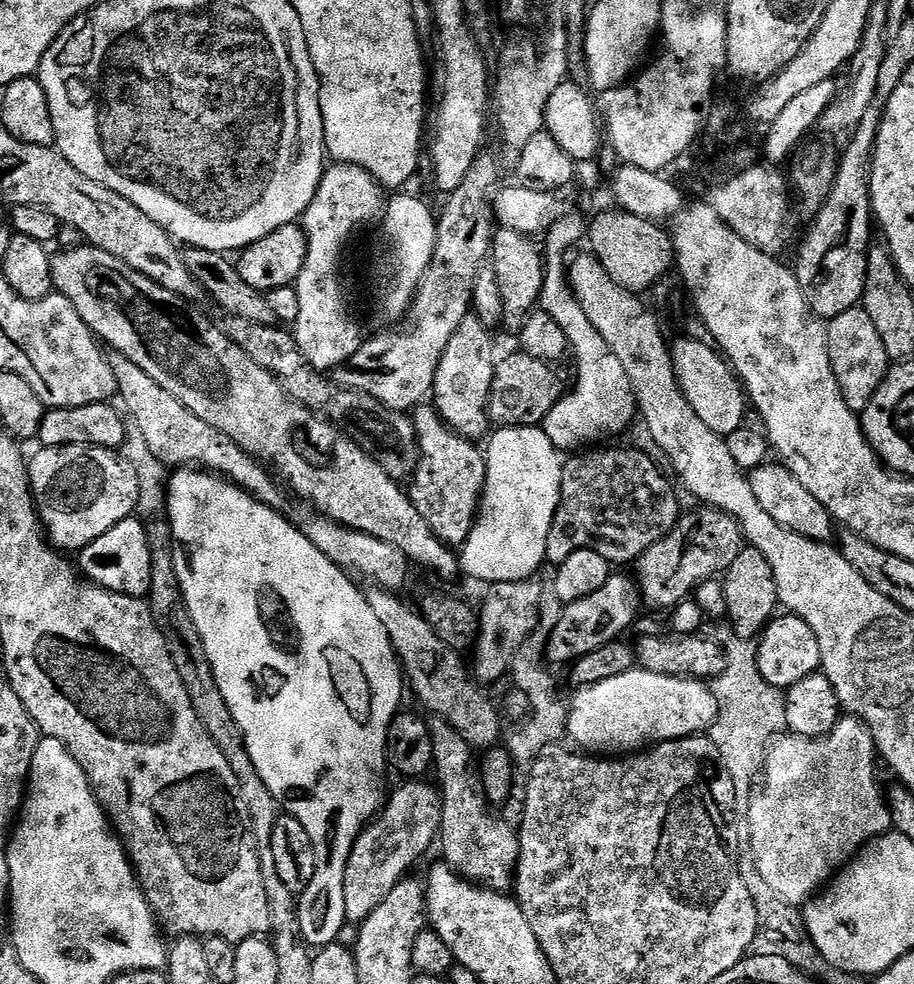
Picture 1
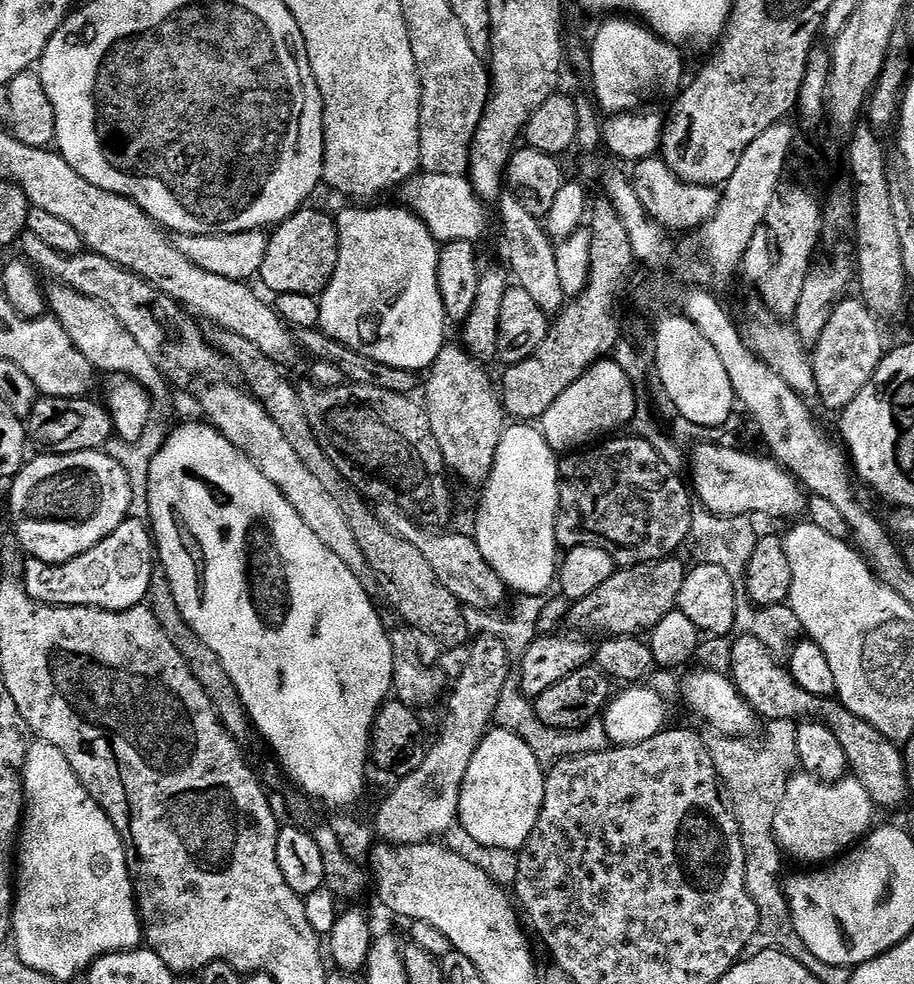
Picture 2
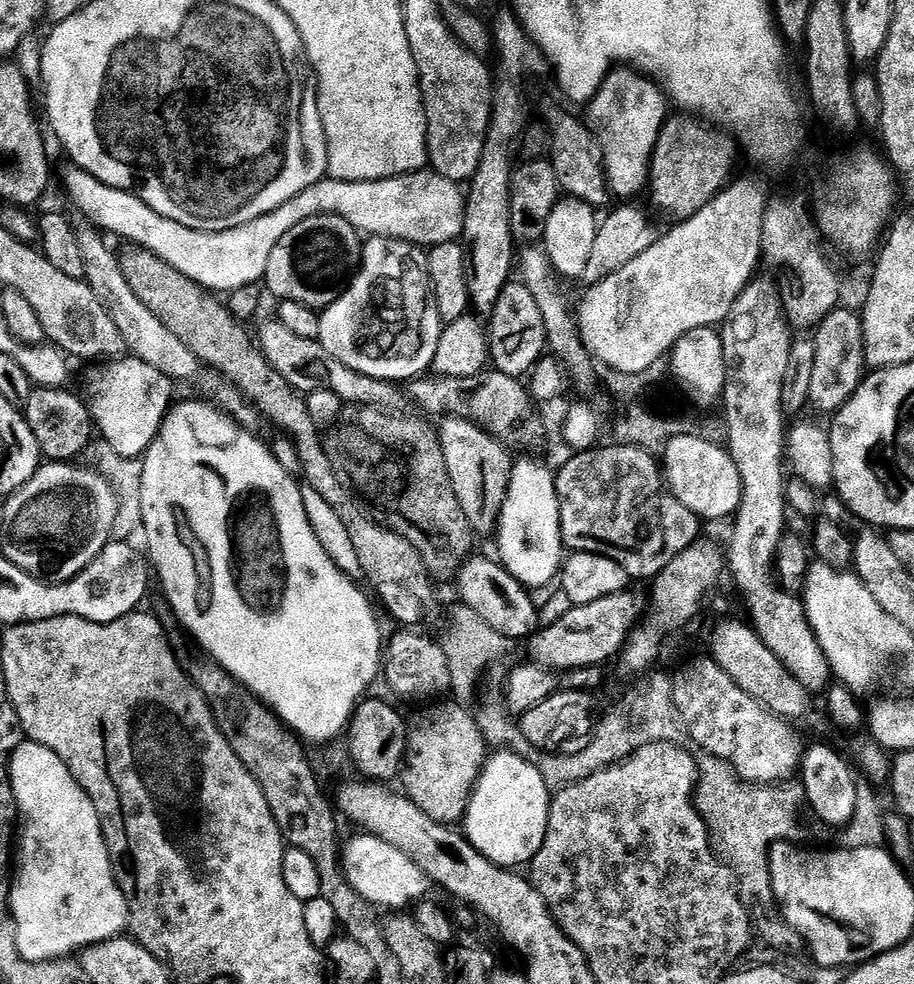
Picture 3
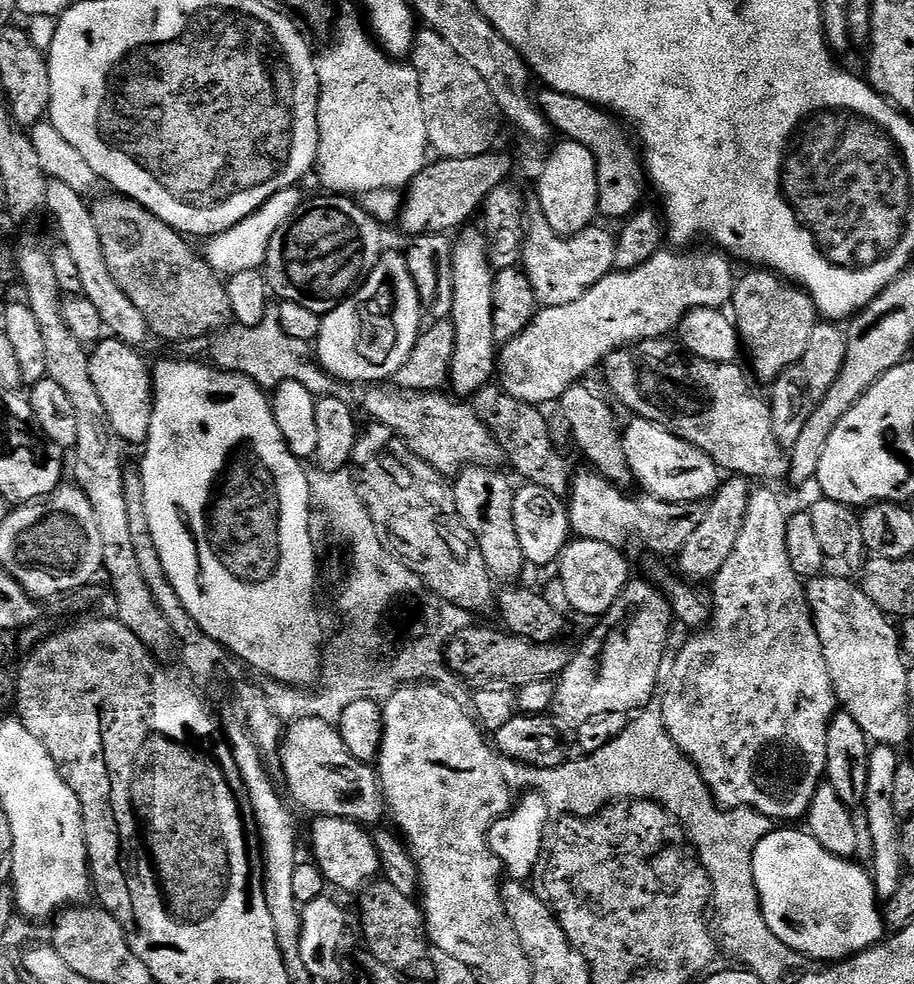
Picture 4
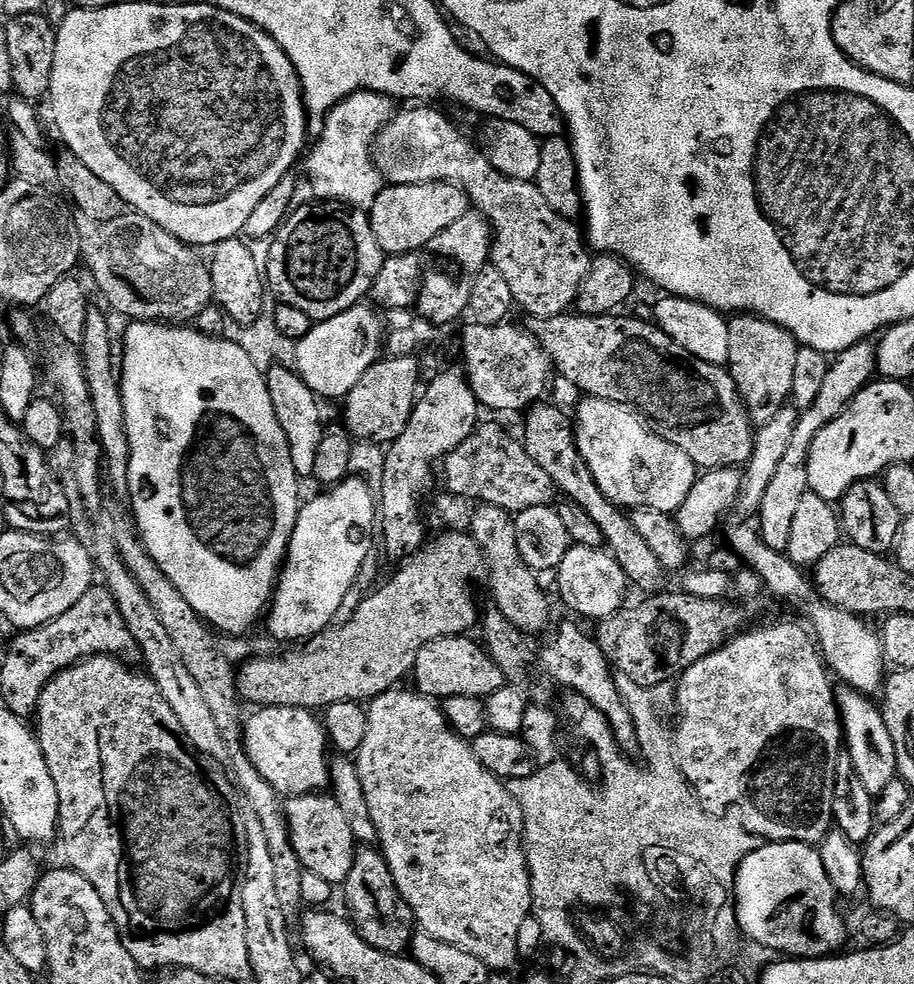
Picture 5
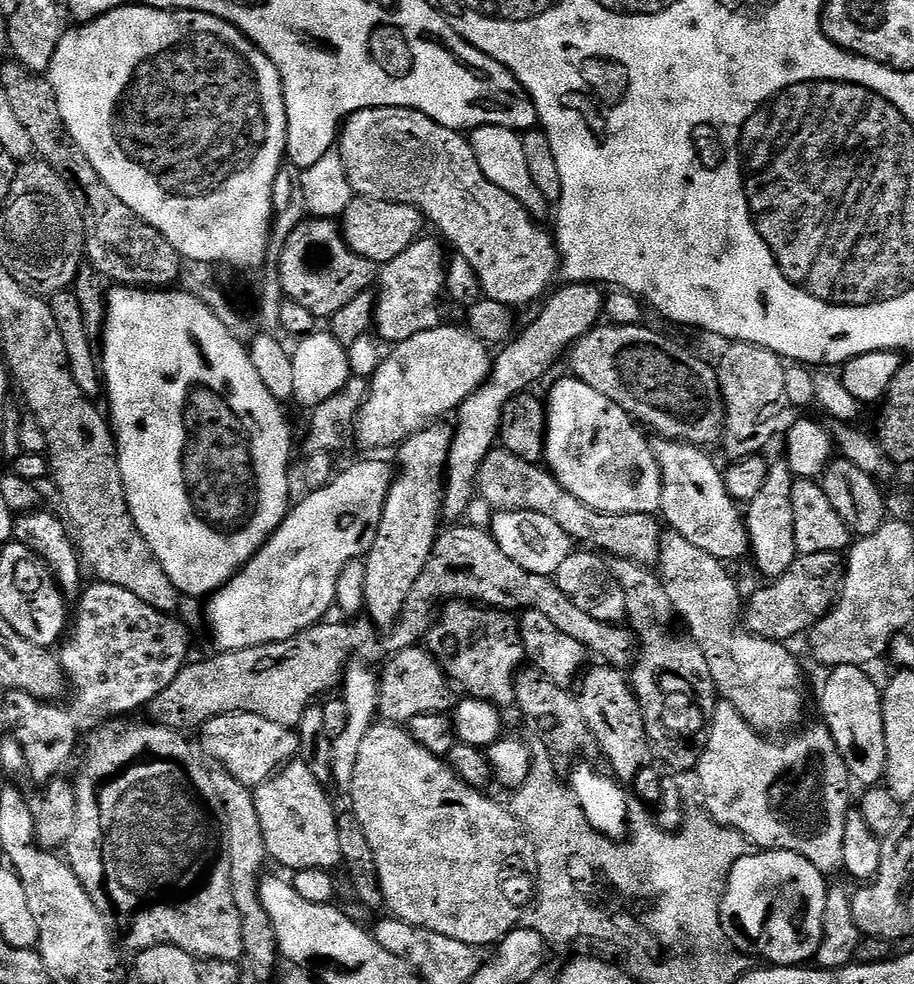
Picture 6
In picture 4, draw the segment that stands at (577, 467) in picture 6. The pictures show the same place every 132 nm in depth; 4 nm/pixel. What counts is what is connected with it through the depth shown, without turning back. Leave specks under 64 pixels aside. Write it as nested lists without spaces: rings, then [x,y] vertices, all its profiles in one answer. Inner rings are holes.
[[[636,418],[631,422],[622,432],[625,458],[633,481],[641,484],[647,495],[667,504],[694,504],[715,496],[722,483],[722,472],[708,455],[649,420]]]

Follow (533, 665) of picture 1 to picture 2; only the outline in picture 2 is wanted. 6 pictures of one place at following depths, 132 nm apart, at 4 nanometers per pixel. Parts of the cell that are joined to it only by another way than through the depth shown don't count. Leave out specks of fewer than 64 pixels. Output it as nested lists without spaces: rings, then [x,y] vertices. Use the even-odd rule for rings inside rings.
[[[510,678],[502,689],[502,698],[498,698],[495,727],[512,731],[518,735],[540,760],[544,766],[551,766],[557,760],[565,760],[571,756],[585,756],[591,752],[603,752],[609,747],[610,741],[604,730],[603,723],[593,722],[576,728],[572,732],[559,732],[556,728],[546,726],[538,718],[536,705],[525,692],[520,689],[519,679]]]

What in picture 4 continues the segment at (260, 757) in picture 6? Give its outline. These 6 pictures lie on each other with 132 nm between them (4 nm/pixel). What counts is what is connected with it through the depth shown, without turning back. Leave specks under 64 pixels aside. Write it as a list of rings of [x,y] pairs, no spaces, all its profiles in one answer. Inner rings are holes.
[[[304,718],[287,725],[283,741],[280,745],[278,760],[284,763],[284,780],[288,783],[287,795],[292,795],[291,803],[313,812],[313,817],[333,816],[343,820],[351,820],[361,826],[376,826],[386,816],[386,801],[380,790],[380,778],[372,764],[363,764],[346,750],[346,742],[342,742],[339,731],[333,725],[318,718]]]

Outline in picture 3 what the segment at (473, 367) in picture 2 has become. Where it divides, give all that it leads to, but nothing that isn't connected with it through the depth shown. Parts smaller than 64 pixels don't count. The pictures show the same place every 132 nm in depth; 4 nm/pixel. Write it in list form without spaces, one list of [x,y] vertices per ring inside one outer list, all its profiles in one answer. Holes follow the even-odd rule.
[[[448,418],[439,425],[440,445],[444,448],[446,470],[450,474],[450,486],[458,497],[458,506],[470,522],[477,537],[491,537],[500,523],[500,511],[506,502],[508,483],[514,463],[509,449],[500,444],[489,432],[484,432],[469,420]]]

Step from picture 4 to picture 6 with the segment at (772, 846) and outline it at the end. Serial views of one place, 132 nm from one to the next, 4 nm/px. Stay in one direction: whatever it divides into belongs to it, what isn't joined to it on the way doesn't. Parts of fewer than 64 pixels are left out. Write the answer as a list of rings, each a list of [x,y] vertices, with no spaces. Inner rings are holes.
[[[760,850],[754,856],[744,856],[733,866],[732,872],[729,874],[728,884],[725,886],[724,900],[721,903],[721,924],[725,928],[726,935],[729,936],[730,942],[740,949],[741,952],[749,957],[761,956],[761,961],[767,962],[772,966],[804,966],[815,957],[818,946],[822,942],[824,935],[822,934],[822,914],[826,910],[826,894],[828,893],[830,884],[825,873],[817,870],[812,863],[806,858],[802,858],[793,852],[777,852],[775,850]]]

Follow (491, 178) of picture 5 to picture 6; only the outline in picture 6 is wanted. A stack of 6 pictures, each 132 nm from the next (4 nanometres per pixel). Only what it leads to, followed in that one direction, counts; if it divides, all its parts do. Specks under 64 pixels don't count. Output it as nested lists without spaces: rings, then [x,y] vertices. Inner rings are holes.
[[[367,108],[344,121],[338,148],[353,193],[418,209],[474,266],[487,299],[509,306],[532,304],[547,297],[557,283],[560,252],[553,233],[539,228],[518,198],[498,190],[482,174],[467,135],[443,128],[412,108]]]

